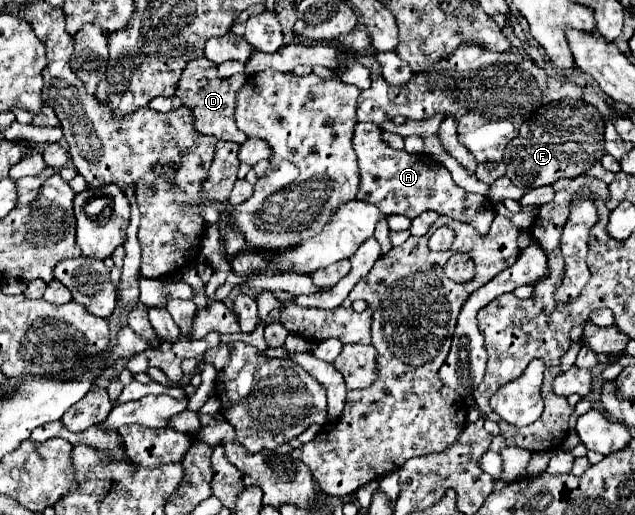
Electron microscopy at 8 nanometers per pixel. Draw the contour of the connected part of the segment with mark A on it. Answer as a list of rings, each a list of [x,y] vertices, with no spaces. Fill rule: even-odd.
[[[358,122],[354,126],[352,146],[360,166],[360,190],[358,200],[378,206],[384,216],[402,214],[416,218],[426,210],[436,210],[454,220],[474,226],[480,234],[488,234],[496,216],[492,202],[486,196],[468,194],[454,184],[450,172],[428,154],[408,154],[404,150],[392,150],[382,142],[382,130],[370,122]]]

